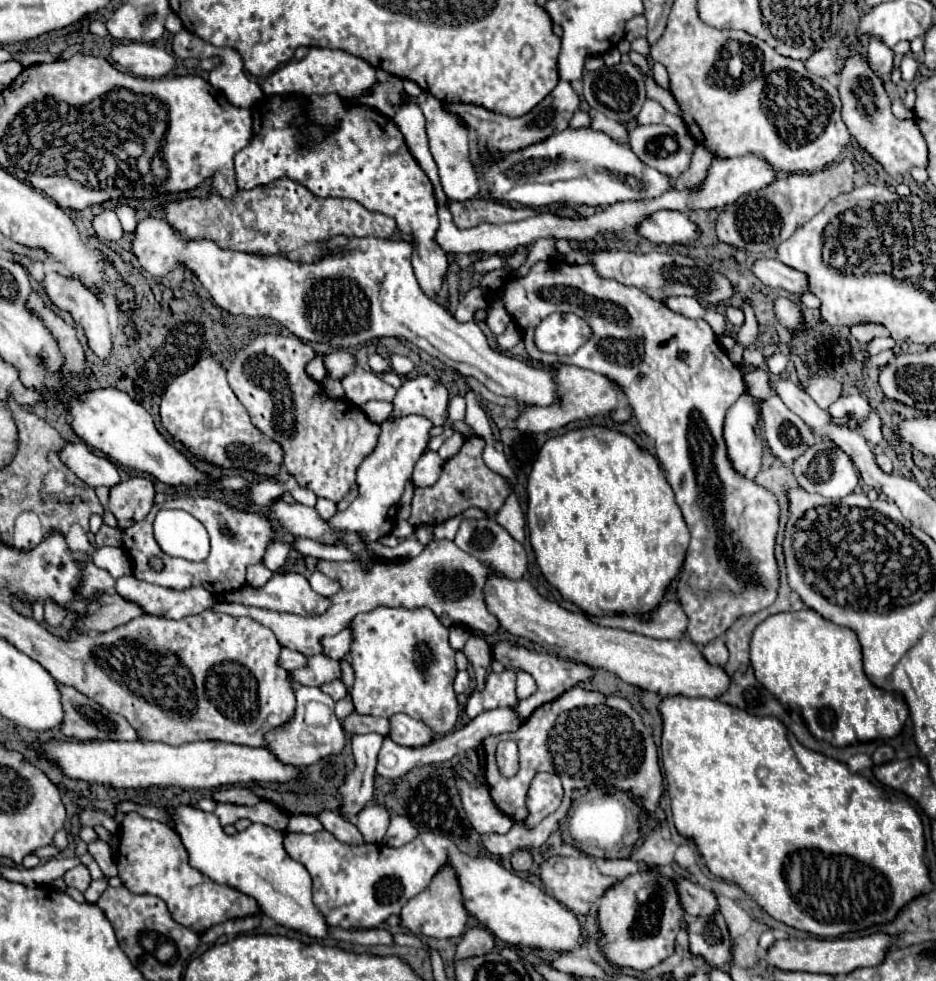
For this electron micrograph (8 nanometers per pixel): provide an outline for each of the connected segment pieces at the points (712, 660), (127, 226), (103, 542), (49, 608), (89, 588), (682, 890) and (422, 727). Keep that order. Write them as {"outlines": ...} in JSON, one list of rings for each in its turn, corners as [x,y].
{"outlines":[[[[716,638],[712,642],[708,642],[706,646],[702,646],[702,656],[708,660],[708,664],[712,666],[724,666],[728,660],[728,650],[722,642],[722,638]]],[[[118,204],[116,214],[118,214],[120,222],[122,222],[124,232],[132,232],[132,228],[136,226],[136,210],[130,204]]],[[[102,524],[100,532],[96,534],[96,546],[112,546],[112,544],[120,546],[120,536],[122,536],[122,532],[118,528],[110,528],[110,526]]],[[[52,602],[44,604],[44,610],[46,610],[46,624],[48,626],[60,626],[60,624],[64,624],[64,620],[68,616],[68,612],[64,608],[60,608]]],[[[88,562],[82,568],[82,588],[80,588],[80,596],[88,598],[94,592],[110,592],[114,588],[114,578],[108,574],[108,570],[94,566],[92,562]]],[[[674,878],[676,892],[680,896],[680,906],[684,908],[686,914],[690,916],[700,916],[700,914],[714,914],[718,910],[718,902],[714,894],[700,884],[694,884],[690,880],[678,880]]],[[[396,714],[390,718],[390,724],[392,724],[390,738],[400,746],[416,748],[416,746],[426,746],[434,740],[434,732],[422,720]]]]}

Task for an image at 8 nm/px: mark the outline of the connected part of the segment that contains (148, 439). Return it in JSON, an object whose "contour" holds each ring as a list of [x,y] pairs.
{"contour":[[[104,388],[82,394],[80,398],[68,398],[68,402],[72,408],[74,432],[88,446],[102,450],[118,464],[124,464],[140,472],[148,472],[168,486],[204,482],[204,474],[190,464],[186,454],[182,454],[174,444],[170,444],[158,434],[152,416],[140,404],[136,404],[128,394],[116,388]]]}

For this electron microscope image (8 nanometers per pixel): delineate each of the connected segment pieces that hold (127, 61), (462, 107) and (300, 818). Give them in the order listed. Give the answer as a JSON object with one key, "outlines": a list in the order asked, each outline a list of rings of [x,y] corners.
{"outlines":[[[[144,42],[114,44],[110,50],[110,60],[130,74],[142,78],[162,78],[176,66],[172,54]]],[[[560,80],[558,86],[532,112],[528,112],[526,116],[520,116],[520,118],[500,116],[500,114],[494,114],[494,112],[490,112],[486,108],[476,106],[476,104],[452,104],[450,106],[450,112],[460,114],[462,120],[470,128],[476,128],[476,132],[478,132],[478,144],[482,148],[486,148],[490,152],[498,152],[498,154],[508,154],[512,150],[526,148],[530,144],[536,144],[540,140],[546,140],[548,136],[552,136],[556,132],[566,130],[568,128],[568,122],[570,122],[572,114],[578,110],[578,106],[580,106],[580,98],[574,92],[574,88],[570,86],[570,82]]],[[[296,814],[290,816],[290,824],[288,824],[288,832],[304,832],[304,834],[314,834],[314,832],[322,832],[324,826],[314,818],[314,816],[306,816],[306,814]]]]}

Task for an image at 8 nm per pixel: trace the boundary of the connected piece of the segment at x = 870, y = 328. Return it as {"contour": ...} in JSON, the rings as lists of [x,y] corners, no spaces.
{"contour":[[[858,324],[858,326],[852,326],[850,332],[862,344],[868,344],[872,338],[878,338],[878,336],[890,336],[890,332],[882,324]]]}

